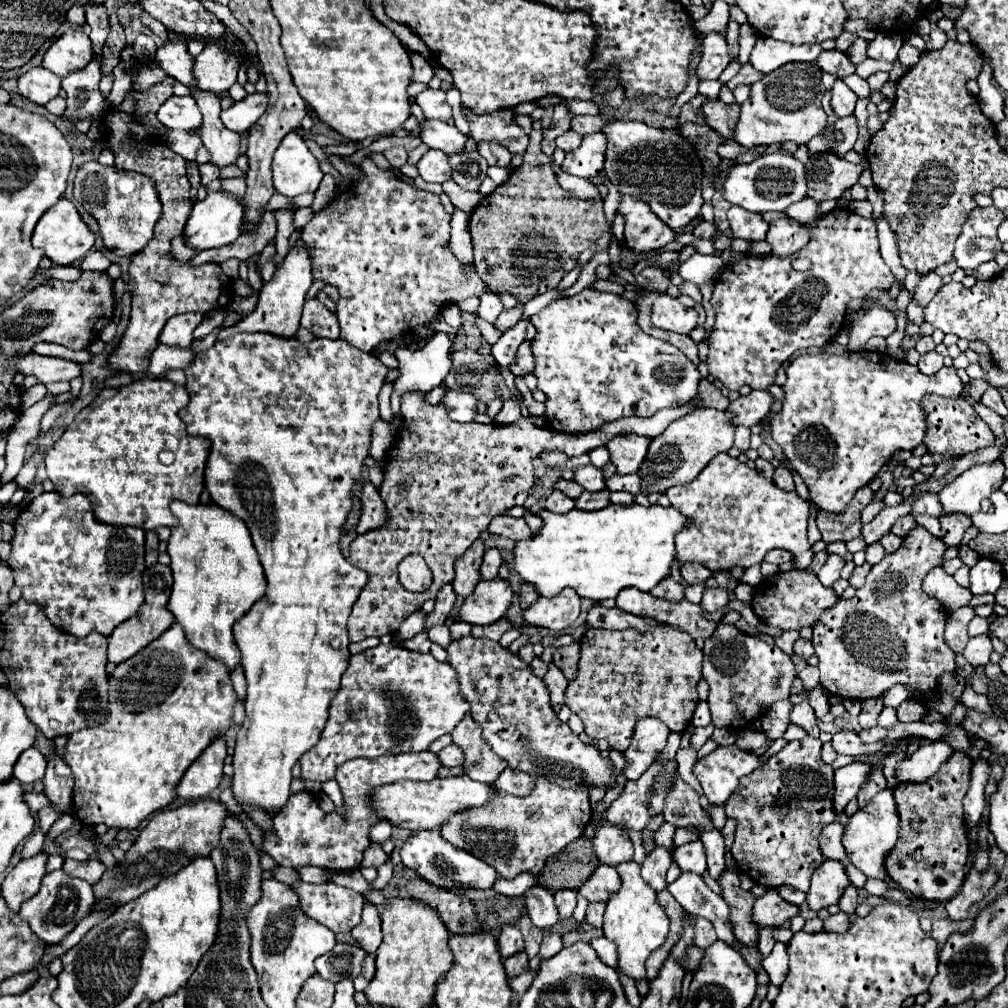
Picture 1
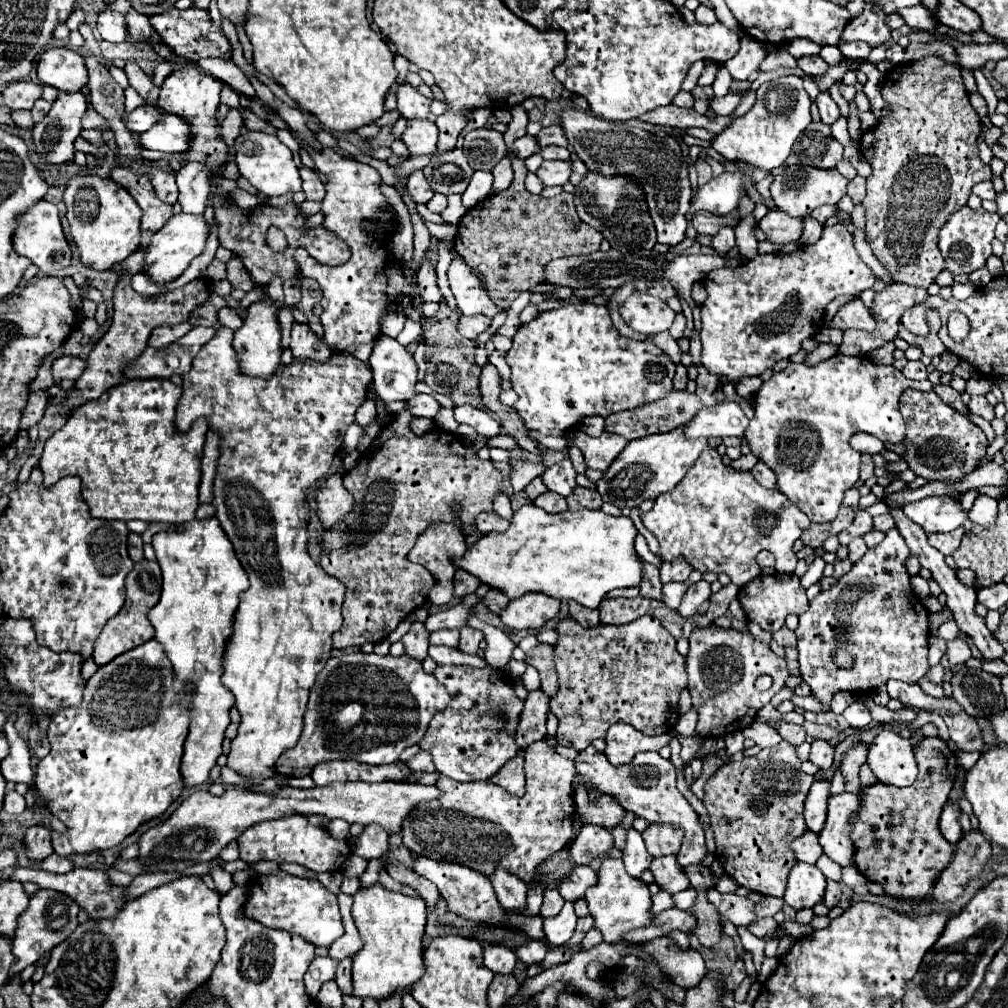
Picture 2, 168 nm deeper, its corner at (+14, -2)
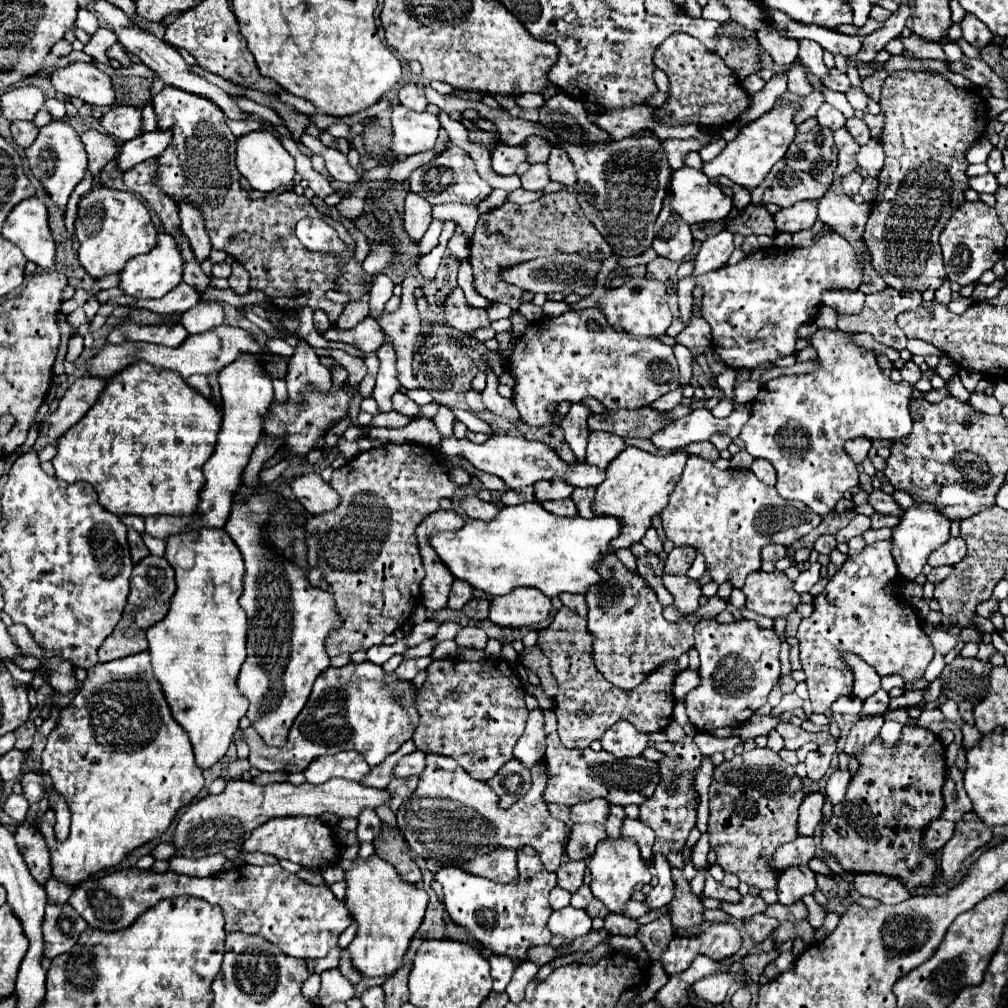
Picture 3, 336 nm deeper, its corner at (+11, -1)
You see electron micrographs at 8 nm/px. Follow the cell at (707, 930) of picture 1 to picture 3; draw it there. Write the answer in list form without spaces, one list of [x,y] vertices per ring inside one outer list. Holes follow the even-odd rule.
[[[611,913],[611,915],[605,917],[605,931],[609,935],[625,935],[625,937],[631,937],[631,935],[635,935],[639,931],[639,923],[633,921],[633,919],[629,919],[629,917],[625,917],[625,915]]]

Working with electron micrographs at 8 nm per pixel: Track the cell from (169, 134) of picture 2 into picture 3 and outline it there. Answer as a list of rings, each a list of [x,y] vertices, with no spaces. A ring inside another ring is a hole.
[[[151,131],[151,133],[139,135],[131,141],[125,141],[125,145],[121,147],[121,153],[117,157],[117,169],[121,173],[125,173],[147,159],[159,157],[163,153],[163,149],[169,145],[169,141],[171,141],[169,131]]]

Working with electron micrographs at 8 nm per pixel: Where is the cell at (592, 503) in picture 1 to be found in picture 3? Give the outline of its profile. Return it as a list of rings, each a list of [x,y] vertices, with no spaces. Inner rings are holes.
[[[575,489],[573,495],[571,495],[571,499],[575,501],[575,505],[579,509],[579,515],[583,519],[591,519],[593,517],[593,511],[591,511],[593,495],[595,495],[595,489]]]

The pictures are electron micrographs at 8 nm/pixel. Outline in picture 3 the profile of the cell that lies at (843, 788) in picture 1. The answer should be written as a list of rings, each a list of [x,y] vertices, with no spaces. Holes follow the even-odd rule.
[[[811,793],[803,799],[799,807],[799,835],[813,835],[817,825],[821,823],[821,809],[823,809],[825,797],[821,793]]]

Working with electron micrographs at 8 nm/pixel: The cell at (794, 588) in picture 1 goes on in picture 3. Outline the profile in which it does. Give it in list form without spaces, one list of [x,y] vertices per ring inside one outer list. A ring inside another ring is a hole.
[[[755,571],[747,577],[741,591],[747,597],[747,609],[771,619],[787,617],[801,603],[793,591],[793,583],[781,571]]]

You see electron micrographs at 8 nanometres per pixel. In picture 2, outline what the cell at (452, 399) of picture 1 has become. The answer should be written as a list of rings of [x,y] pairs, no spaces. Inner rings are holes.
[[[416,394],[412,400],[408,400],[408,410],[414,416],[434,418],[440,412],[440,402],[430,394]]]

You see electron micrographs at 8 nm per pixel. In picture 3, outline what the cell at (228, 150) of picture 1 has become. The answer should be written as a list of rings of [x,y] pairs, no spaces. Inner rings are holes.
[[[183,201],[179,205],[179,217],[181,217],[181,229],[183,229],[183,233],[187,235],[187,239],[191,243],[191,249],[195,253],[195,259],[199,263],[203,263],[209,257],[211,241],[207,237],[207,231],[205,231],[203,219],[201,219],[201,213],[195,207],[191,207],[187,201]]]

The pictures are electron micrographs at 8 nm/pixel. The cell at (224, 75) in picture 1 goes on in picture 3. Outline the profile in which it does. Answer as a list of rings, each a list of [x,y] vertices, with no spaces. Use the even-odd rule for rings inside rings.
[[[163,87],[161,93],[151,99],[151,105],[157,117],[157,129],[173,133],[173,141],[161,157],[157,157],[157,175],[153,183],[161,193],[171,197],[175,203],[189,201],[201,209],[211,245],[227,251],[249,271],[249,289],[263,291],[269,299],[301,297],[303,307],[307,305],[313,311],[325,311],[329,321],[335,325],[343,305],[329,301],[325,293],[333,291],[335,279],[343,273],[347,261],[337,263],[335,255],[307,251],[295,237],[295,223],[305,217],[323,219],[339,233],[345,245],[355,249],[355,239],[345,225],[331,215],[317,211],[311,199],[299,197],[295,191],[253,201],[239,185],[241,175],[235,167],[235,135],[229,131],[221,109],[217,109],[209,99],[175,87]]]

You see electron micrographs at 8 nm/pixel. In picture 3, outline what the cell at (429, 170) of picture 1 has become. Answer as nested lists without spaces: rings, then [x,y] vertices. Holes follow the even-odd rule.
[[[409,193],[405,199],[405,211],[403,211],[403,229],[409,235],[409,239],[413,243],[419,243],[429,223],[431,223],[431,205],[423,197]]]

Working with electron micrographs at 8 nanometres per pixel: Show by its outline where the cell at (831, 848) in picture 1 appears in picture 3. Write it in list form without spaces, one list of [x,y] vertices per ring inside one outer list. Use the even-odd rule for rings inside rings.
[[[797,837],[791,843],[781,845],[775,853],[773,853],[773,869],[783,871],[785,867],[791,865],[805,865],[815,857],[815,841],[813,837]]]

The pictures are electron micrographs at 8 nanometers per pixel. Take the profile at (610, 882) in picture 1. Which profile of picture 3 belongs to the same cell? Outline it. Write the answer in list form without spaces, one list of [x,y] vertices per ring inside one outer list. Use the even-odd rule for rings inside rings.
[[[567,861],[557,869],[557,877],[559,877],[559,887],[575,893],[581,885],[583,885],[583,877],[585,877],[585,861]]]

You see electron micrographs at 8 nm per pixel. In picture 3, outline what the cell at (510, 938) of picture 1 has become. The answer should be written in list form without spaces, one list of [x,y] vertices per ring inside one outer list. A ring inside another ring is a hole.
[[[493,955],[489,957],[489,963],[491,963],[491,977],[493,977],[493,991],[503,993],[513,977],[515,965],[505,955]]]

